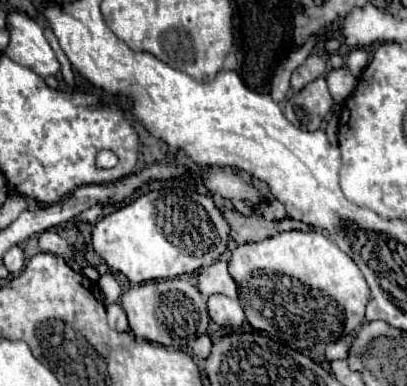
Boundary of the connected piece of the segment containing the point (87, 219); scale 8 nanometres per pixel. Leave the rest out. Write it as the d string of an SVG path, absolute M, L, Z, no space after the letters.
M96 205L96 207L92 207L92 209L88 209L88 211L84 211L78 219L82 221L82 223L96 223L102 215L104 215L104 207L102 205Z

